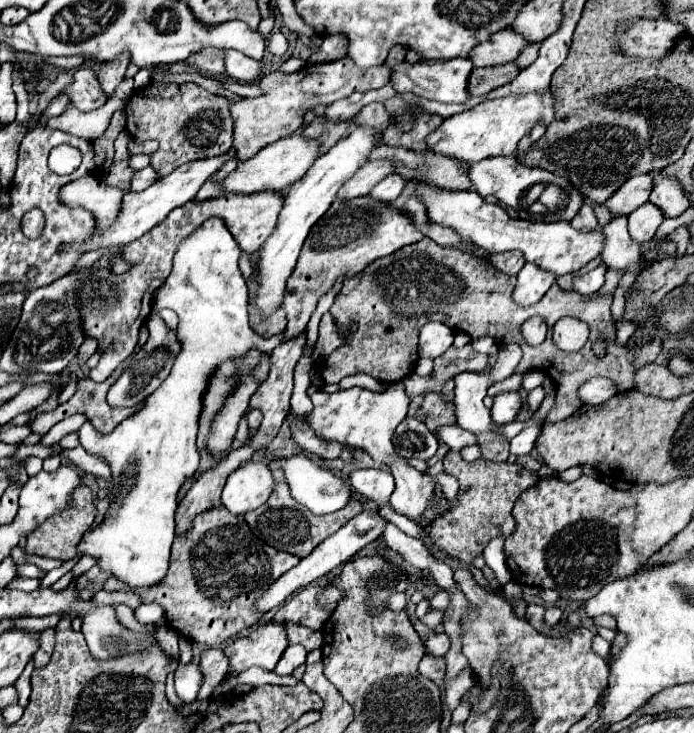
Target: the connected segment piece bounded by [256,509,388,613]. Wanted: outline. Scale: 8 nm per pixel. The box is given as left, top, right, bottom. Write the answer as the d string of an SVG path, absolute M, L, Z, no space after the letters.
M374 509L374 511L362 511L362 513L358 513L356 517L352 517L342 529L338 529L334 535L330 535L326 541L322 541L308 557L304 557L304 559L300 559L300 563L296 565L296 567L292 567L288 573L284 573L274 585L270 585L270 589L258 599L258 603L256 603L256 609L258 611L262 611L262 613L268 613L270 609L274 609L274 607L278 607L278 605L282 605L284 601L286 601L286 597L290 597L296 589L300 589L300 587L306 587L308 583L312 583L314 579L318 579L318 577L324 577L324 575L328 575L334 567L338 567L338 565L342 565L342 563L346 563L348 559L352 559L362 547L366 547L368 543L372 543L372 541L376 541L380 535L382 535L382 531L384 531L384 527L388 525L388 519L386 517L382 517L380 515L380 509Z

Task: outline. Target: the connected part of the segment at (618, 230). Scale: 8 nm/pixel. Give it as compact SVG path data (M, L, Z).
M616 217L612 223L602 227L602 233L606 235L606 247L602 251L602 261L608 265L608 269L634 273L636 277L642 275L642 271L650 269L652 263L644 261L644 255L640 251L640 245L630 237L626 229L626 217Z

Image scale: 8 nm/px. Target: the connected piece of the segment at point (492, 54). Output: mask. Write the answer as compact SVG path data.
M504 29L494 33L486 43L474 47L470 53L470 59L474 67L490 67L490 65L502 65L510 63L518 57L518 53L528 45L528 41L514 33L514 29Z

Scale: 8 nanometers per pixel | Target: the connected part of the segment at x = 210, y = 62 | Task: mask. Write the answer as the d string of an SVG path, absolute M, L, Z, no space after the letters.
M200 49L198 53L190 55L184 65L188 65L192 71L210 75L210 77L224 77L224 53L226 49Z

